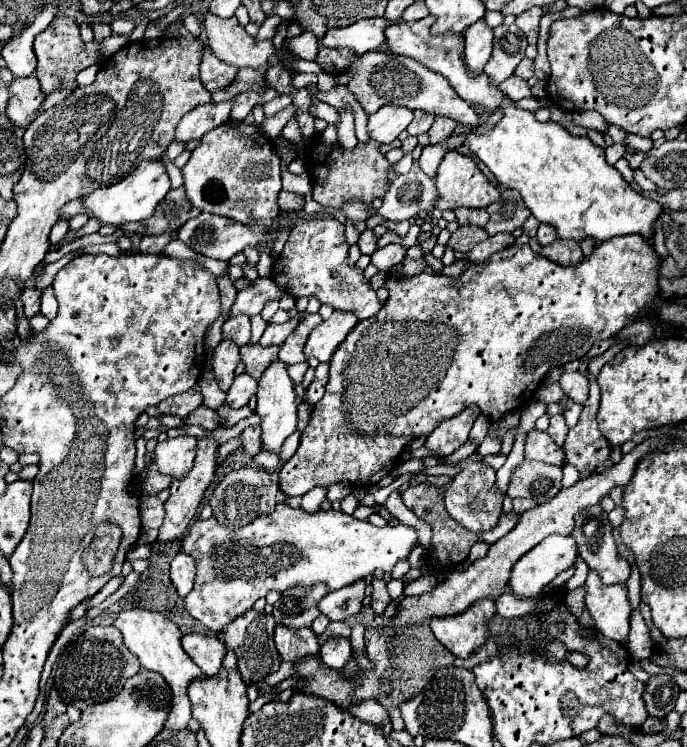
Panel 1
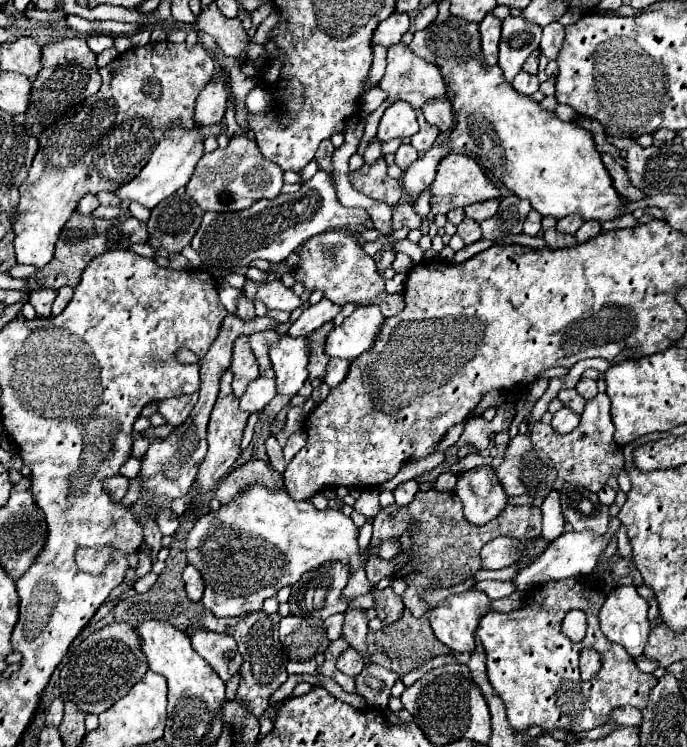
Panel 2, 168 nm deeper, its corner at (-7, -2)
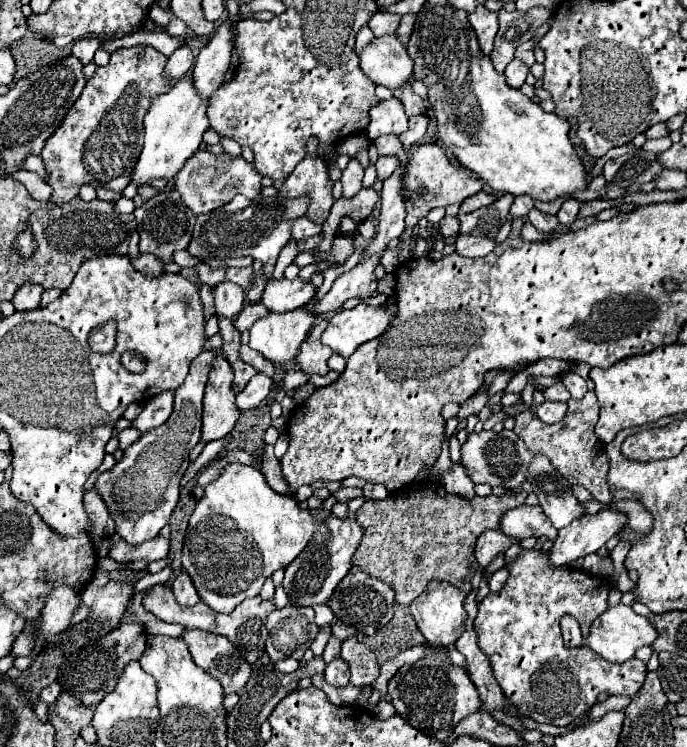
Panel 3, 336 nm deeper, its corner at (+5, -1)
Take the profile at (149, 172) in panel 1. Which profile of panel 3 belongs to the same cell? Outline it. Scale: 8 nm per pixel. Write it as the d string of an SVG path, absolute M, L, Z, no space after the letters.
M184 76L166 94L152 100L150 110L144 116L144 148L134 168L132 180L140 184L146 184L152 178L172 180L174 174L184 166L184 162L198 150L204 132L210 128L206 114L208 104L210 102L206 98L200 98L190 76Z

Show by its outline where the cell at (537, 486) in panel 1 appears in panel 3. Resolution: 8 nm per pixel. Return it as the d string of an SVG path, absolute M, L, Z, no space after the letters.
M512 430L472 432L468 434L468 440L462 444L460 454L462 454L462 466L466 468L474 484L488 482L490 486L504 486L504 488L518 488L526 480L528 464L532 460L532 452Z

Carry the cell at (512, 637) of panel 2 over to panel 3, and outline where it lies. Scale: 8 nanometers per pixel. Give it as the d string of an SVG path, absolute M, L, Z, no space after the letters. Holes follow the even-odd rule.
M522 550L506 568L510 572L504 588L500 592L488 594L478 604L478 616L474 620L474 628L478 634L480 648L488 654L492 672L508 700L514 702L518 712L522 716L534 718L536 722L546 722L554 726L566 726L578 716L582 716L586 710L590 710L598 698L600 692L606 692L610 696L634 696L644 678L646 678L646 664L630 658L622 664L610 664L602 656L596 656L592 648L578 646L578 648L566 648L562 642L560 632L560 618L570 614L580 622L582 634L588 636L592 622L608 608L608 594L612 590L612 584L608 578L594 576L570 566L552 566L548 562L550 552L542 550ZM514 612L520 612L520 618L516 618L514 624Z

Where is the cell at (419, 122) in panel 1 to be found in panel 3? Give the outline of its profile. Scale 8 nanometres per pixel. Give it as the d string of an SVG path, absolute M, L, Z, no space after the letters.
M420 114L420 116L412 116L410 118L410 128L400 134L400 142L404 144L404 148L410 148L414 144L418 144L418 140L426 134L426 126L428 126L428 116Z

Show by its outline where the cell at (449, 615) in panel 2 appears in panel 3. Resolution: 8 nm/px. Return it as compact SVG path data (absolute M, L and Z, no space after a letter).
M432 580L428 588L410 604L410 614L416 620L416 626L424 634L426 642L438 644L438 646L452 646L464 628L466 610L464 610L464 592L448 582L436 582Z

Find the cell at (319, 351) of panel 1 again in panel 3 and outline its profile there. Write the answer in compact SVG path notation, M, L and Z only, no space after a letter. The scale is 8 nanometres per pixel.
M394 298L394 304L382 306L382 308L374 308L374 306L368 306L368 304L358 304L352 310L336 312L330 318L330 322L328 322L328 328L326 328L324 336L322 336L322 344L330 346L336 354L348 358L360 344L378 338L390 326L390 322L394 320L394 316L396 316L396 298Z

